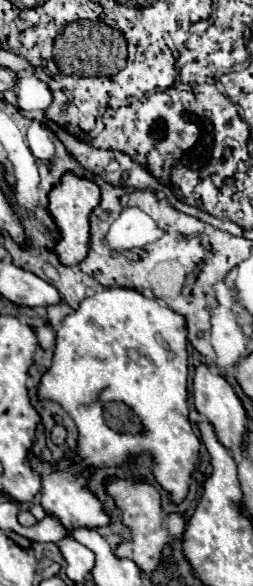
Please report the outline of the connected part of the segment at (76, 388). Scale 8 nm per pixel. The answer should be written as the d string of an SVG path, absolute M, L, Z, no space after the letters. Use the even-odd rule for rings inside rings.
M104 289L84 299L82 305L70 313L56 331L56 349L52 357L50 369L42 375L38 385L38 399L58 403L74 421L78 429L77 460L63 459L55 466L46 465L32 451L30 463L32 468L42 477L42 507L46 513L56 515L62 525L72 531L76 527L102 527L108 525L108 515L94 495L86 489L90 481L88 466L122 465L128 455L138 455L140 451L150 451L154 455L154 477L156 481L170 493L172 501L180 501L188 493L190 473L198 459L200 441L192 431L188 421L188 351L187 326L182 315L174 313L158 299L148 299L138 291L128 289ZM124 403L120 407L128 407L124 413L132 413L132 419L120 419L122 425L128 421L140 421L142 433L121 433L109 428L108 405Z

